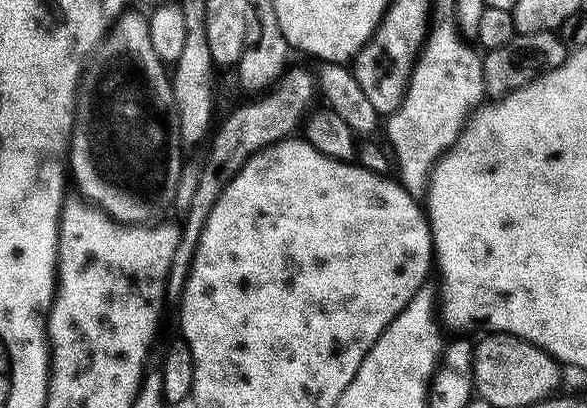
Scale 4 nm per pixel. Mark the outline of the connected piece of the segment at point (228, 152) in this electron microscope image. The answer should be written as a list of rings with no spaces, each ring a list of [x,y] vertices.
[[[290,69],[282,74],[281,80],[269,92],[257,98],[259,101],[250,101],[247,105],[242,105],[227,115],[218,129],[218,134],[214,137],[214,142],[210,145],[206,162],[200,165],[199,186],[196,195],[192,198],[192,205],[184,212],[186,222],[181,222],[179,246],[176,247],[170,275],[165,284],[165,294],[169,298],[178,299],[182,296],[182,288],[186,286],[186,276],[190,273],[190,264],[194,258],[194,251],[198,246],[204,223],[216,203],[216,199],[220,199],[224,187],[228,187],[231,179],[237,175],[244,167],[246,160],[254,153],[259,153],[264,147],[291,136],[297,130],[294,129],[297,125],[299,128],[300,122],[307,112],[306,104],[309,103],[313,93],[314,95],[316,93],[315,78],[311,74],[309,77],[302,69],[292,71]]]

